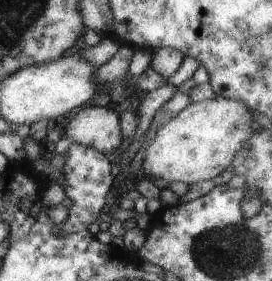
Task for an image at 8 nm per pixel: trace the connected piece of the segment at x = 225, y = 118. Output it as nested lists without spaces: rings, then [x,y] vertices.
[[[217,97],[192,103],[166,124],[160,126],[150,142],[143,147],[143,159],[140,171],[141,176],[156,180],[158,185],[168,186],[178,181],[191,186],[199,181],[214,179],[222,174],[235,159],[235,154],[242,148],[243,142],[254,133],[252,111],[240,101]]]

